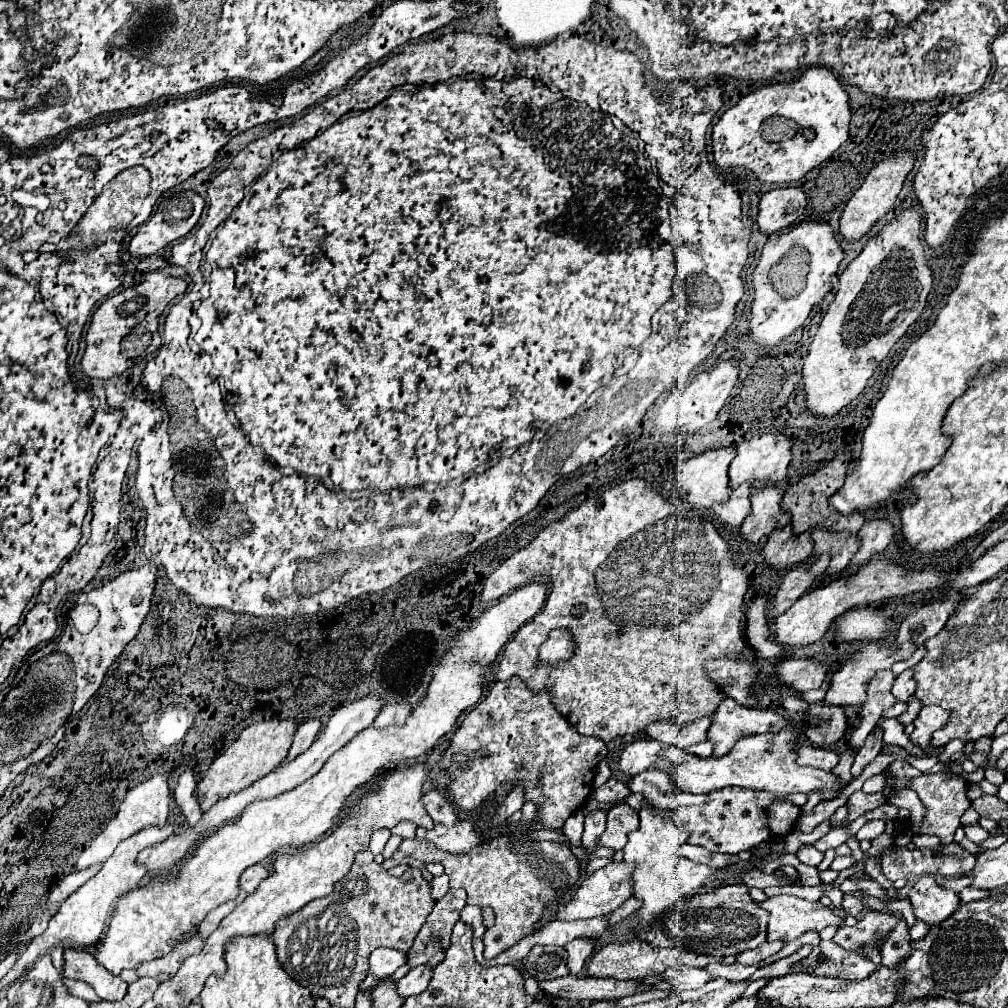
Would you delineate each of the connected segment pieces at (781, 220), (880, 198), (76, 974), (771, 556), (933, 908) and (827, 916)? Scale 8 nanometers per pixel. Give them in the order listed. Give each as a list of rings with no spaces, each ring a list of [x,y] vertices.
[[[784,186],[766,192],[758,204],[758,228],[764,234],[774,234],[790,228],[806,208],[806,194],[800,188]]]
[[[904,150],[894,152],[894,156],[890,156],[890,158],[882,160],[882,162],[878,162],[878,164],[870,170],[870,174],[866,176],[864,184],[862,184],[862,186],[852,194],[852,198],[848,200],[848,204],[846,204],[846,208],[844,208],[844,212],[842,212],[842,218],[840,218],[840,222],[838,222],[838,224],[840,224],[838,234],[840,234],[844,240],[848,240],[848,242],[858,242],[862,236],[866,236],[866,234],[870,232],[870,228],[894,206],[896,196],[898,196],[898,192],[902,190],[902,184],[904,184],[904,180],[906,180],[906,174],[912,170],[912,166],[914,166],[914,154],[904,152]]]
[[[66,948],[64,960],[66,960],[64,964],[66,978],[88,982],[102,1000],[122,1000],[124,998],[128,984],[120,976],[114,976],[112,972],[102,968],[92,954]]]
[[[792,526],[772,532],[762,550],[766,564],[774,570],[798,568],[806,558],[812,556],[810,532],[804,532],[798,540],[792,540]]]
[[[932,876],[920,878],[908,894],[912,902],[914,916],[928,926],[940,924],[942,920],[950,918],[960,908],[960,896],[954,890],[940,888]]]
[[[796,896],[768,898],[762,908],[770,912],[768,942],[780,940],[782,944],[790,944],[806,932],[820,932],[826,926],[838,928],[844,924],[844,918],[834,914],[830,906]]]

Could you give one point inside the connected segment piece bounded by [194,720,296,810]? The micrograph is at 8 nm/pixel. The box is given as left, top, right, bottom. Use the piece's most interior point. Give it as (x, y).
(259, 749)

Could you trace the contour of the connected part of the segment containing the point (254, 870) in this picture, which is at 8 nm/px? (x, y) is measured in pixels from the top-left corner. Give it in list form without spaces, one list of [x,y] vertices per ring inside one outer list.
[[[262,864],[250,866],[240,878],[240,888],[246,890],[248,894],[252,894],[256,890],[256,886],[260,884],[260,880],[264,880],[268,874],[270,874],[270,870],[266,870]]]

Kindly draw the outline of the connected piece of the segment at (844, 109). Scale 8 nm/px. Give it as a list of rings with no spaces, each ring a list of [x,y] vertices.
[[[812,66],[808,68],[796,82],[776,84],[758,88],[738,104],[728,108],[712,130],[712,146],[714,146],[714,162],[720,172],[740,166],[750,170],[760,182],[766,184],[792,184],[804,178],[812,168],[820,166],[828,160],[846,140],[848,140],[848,124],[850,124],[850,104],[848,94],[836,80],[836,76],[828,68]]]

